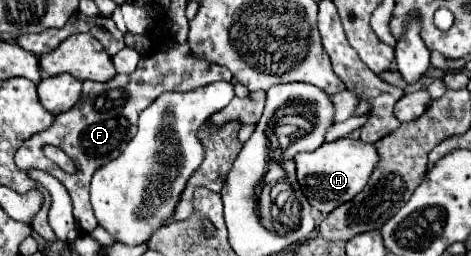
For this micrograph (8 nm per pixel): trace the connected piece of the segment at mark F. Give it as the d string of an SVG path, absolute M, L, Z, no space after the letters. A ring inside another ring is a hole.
M160 34L160 42L158 42L156 50L152 50L152 54L148 54L148 56L142 56L132 74L118 74L108 84L96 84L90 80L84 82L80 104L76 104L76 108L56 116L54 124L52 124L52 128L48 128L48 132L40 132L40 134L32 136L32 140L26 140L22 144L22 148L16 152L16 166L24 172L30 168L46 170L56 180L60 180L72 198L74 218L76 218L80 230L92 232L98 226L98 222L94 218L94 212L90 208L90 198L88 198L90 178L100 166L108 164L110 160L120 156L120 152L124 152L126 144L136 134L136 122L138 122L140 112L146 110L168 88L174 88L174 92L188 92L194 88L206 86L210 82L216 82L216 80L230 82L232 80L230 70L198 58L190 50L188 44L180 44L174 38ZM46 144L52 144L52 146L58 146L60 150L64 150L76 164L78 172L70 176L70 174L62 172L60 168L56 168L42 152L42 148Z

